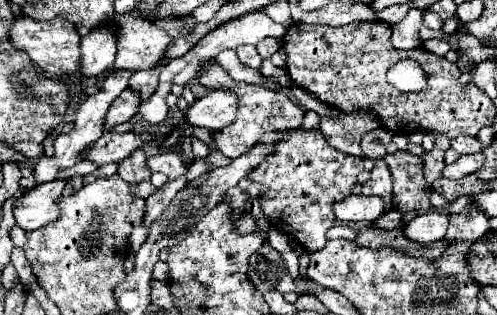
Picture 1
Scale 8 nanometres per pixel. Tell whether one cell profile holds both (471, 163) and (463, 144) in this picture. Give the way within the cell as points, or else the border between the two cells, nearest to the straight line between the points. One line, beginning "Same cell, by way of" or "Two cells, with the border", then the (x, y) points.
Two cells, with the border (461, 155), (470, 155), (471, 153), (476, 153), (483, 150)

